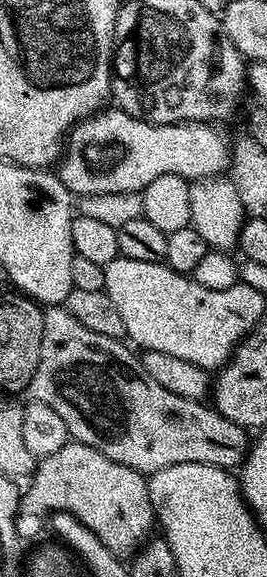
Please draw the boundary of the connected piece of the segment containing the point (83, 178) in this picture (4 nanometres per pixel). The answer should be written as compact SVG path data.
M113 106L98 112L96 116L89 116L78 122L69 131L67 139L75 142L75 138L87 138L87 140L115 138L129 148L125 160L117 166L113 174L109 172L97 176L87 170L79 172L79 152L71 154L71 150L64 150L59 161L59 175L66 188L77 198L91 194L123 194L124 192L140 194L149 182L163 174L183 176L189 182L217 178L224 173L221 171L224 168L226 171L231 164L230 141L225 141L224 134L217 128L220 127L213 124L152 124Z

